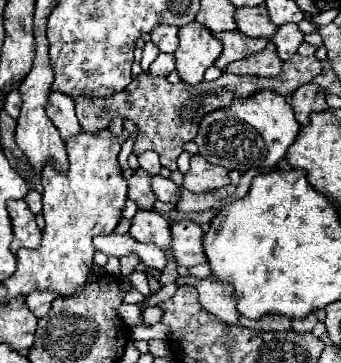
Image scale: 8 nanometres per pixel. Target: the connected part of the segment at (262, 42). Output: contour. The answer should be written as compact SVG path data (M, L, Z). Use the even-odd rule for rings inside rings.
M224 31L224 33L216 33L214 37L224 43L222 55L214 61L214 67L222 69L222 71L226 69L228 63L232 63L236 59L244 59L244 57L252 57L252 55L260 53L268 43L268 39L254 39L240 31Z

